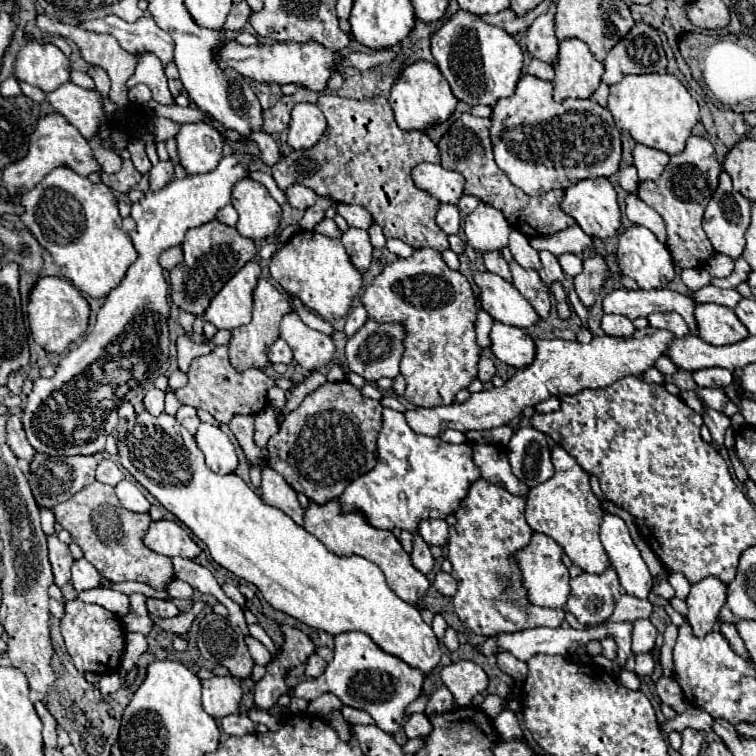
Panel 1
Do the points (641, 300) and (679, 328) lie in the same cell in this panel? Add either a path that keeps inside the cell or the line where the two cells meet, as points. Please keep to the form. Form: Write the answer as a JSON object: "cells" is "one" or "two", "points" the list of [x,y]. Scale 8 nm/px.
{"cells":"two","points":[[648,318],[648,315],[655,312],[675,311],[680,313],[686,320],[686,323],[688,323],[689,334]]}

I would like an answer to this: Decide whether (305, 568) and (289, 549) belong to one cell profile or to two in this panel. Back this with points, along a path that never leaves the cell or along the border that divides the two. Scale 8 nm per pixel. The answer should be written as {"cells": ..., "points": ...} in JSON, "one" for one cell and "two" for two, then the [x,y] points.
{"cells":"one","points":[[298,559]]}

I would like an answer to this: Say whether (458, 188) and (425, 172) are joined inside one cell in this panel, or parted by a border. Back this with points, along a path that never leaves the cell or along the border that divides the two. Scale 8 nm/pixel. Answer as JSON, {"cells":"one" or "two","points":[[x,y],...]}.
{"cells":"one","points":[[442,176]]}

